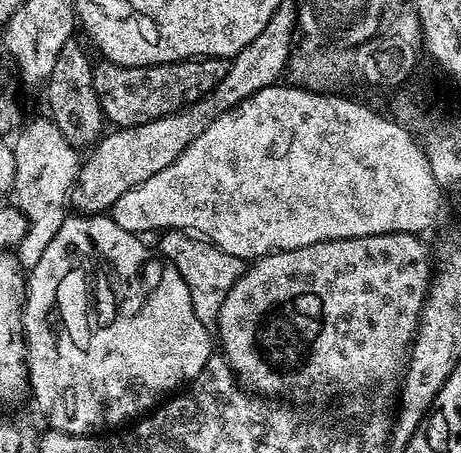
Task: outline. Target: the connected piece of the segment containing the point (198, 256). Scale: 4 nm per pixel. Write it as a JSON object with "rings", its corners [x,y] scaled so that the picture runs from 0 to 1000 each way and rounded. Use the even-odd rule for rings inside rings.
{"rings":[[[360,510],[349,517],[349,565],[390,598],[408,642],[416,651],[416,678],[425,687],[425,704],[443,713],[443,722],[462,728],[473,715],[477,678],[486,669],[486,656],[512,625],[529,592],[527,570],[512,563],[495,563],[477,545],[469,545],[456,532],[432,528],[403,510]]]}

